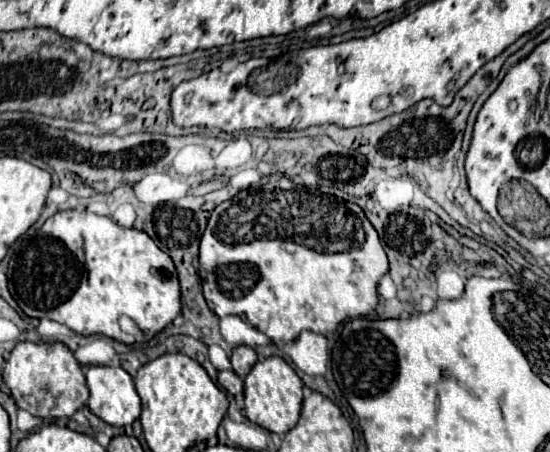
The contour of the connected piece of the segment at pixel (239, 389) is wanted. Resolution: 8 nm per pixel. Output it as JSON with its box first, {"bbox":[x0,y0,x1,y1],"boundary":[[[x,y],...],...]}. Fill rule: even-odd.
{"bbox":[217,370,243,406],"boundary":[[[221,370],[217,374],[217,382],[229,392],[235,396],[237,404],[243,406],[243,380],[233,372],[233,370]]]}

